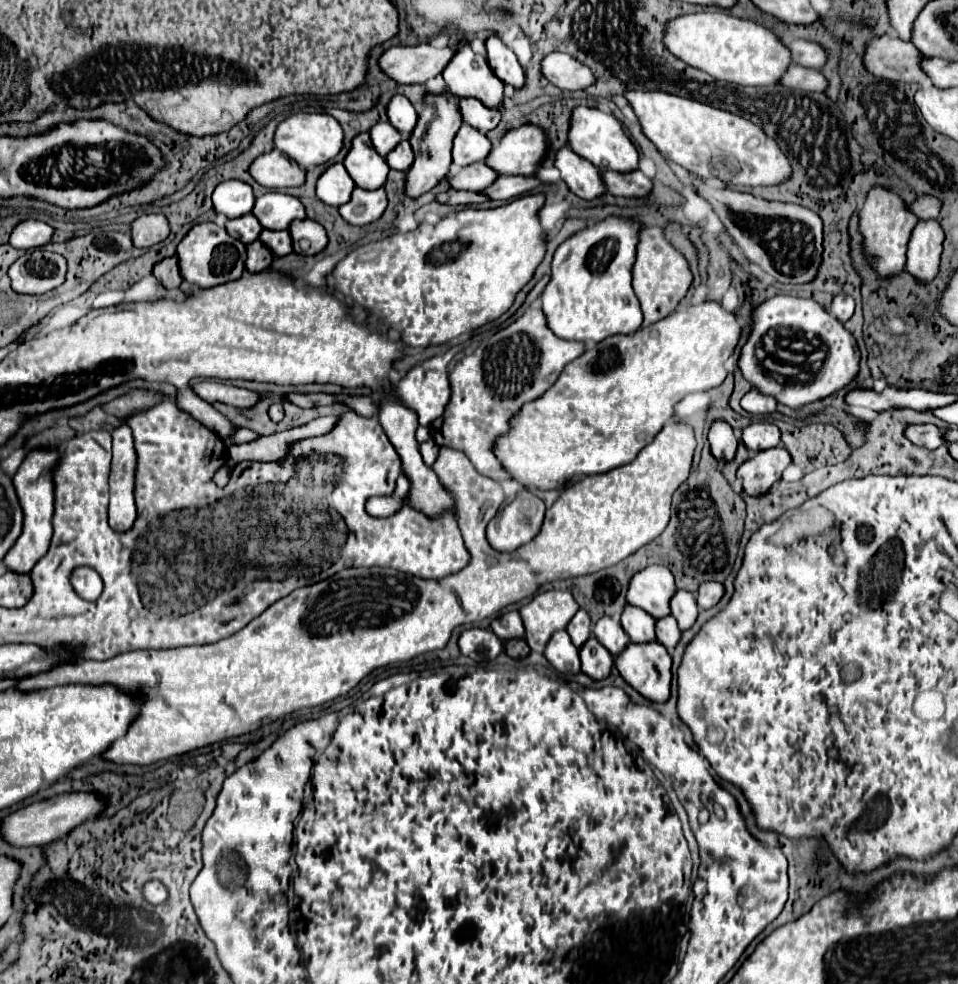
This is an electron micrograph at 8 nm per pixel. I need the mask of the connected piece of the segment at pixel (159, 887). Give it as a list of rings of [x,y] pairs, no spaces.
[[[149,881],[149,883],[145,883],[143,893],[145,893],[145,899],[149,903],[153,903],[153,905],[159,905],[165,899],[169,899],[169,891],[167,891],[167,887],[161,881]]]

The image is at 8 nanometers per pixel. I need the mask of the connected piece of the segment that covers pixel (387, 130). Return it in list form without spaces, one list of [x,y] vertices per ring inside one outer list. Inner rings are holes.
[[[377,123],[371,131],[371,141],[375,145],[375,151],[385,159],[389,155],[389,151],[393,151],[397,147],[397,143],[401,141],[401,133],[391,125],[391,123]]]

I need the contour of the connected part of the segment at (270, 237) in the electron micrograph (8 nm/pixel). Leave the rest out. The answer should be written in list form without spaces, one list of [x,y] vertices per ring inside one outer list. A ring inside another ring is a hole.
[[[263,229],[261,235],[259,235],[261,243],[265,243],[277,257],[281,255],[287,255],[291,253],[291,235],[289,231],[269,231],[269,229]]]

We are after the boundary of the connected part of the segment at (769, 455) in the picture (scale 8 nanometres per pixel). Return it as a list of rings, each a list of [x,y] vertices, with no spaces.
[[[781,447],[765,449],[755,457],[747,459],[737,471],[737,475],[741,475],[743,479],[743,491],[747,495],[767,493],[771,485],[781,479],[781,473],[789,463],[791,463],[791,455],[787,453],[787,449]]]

